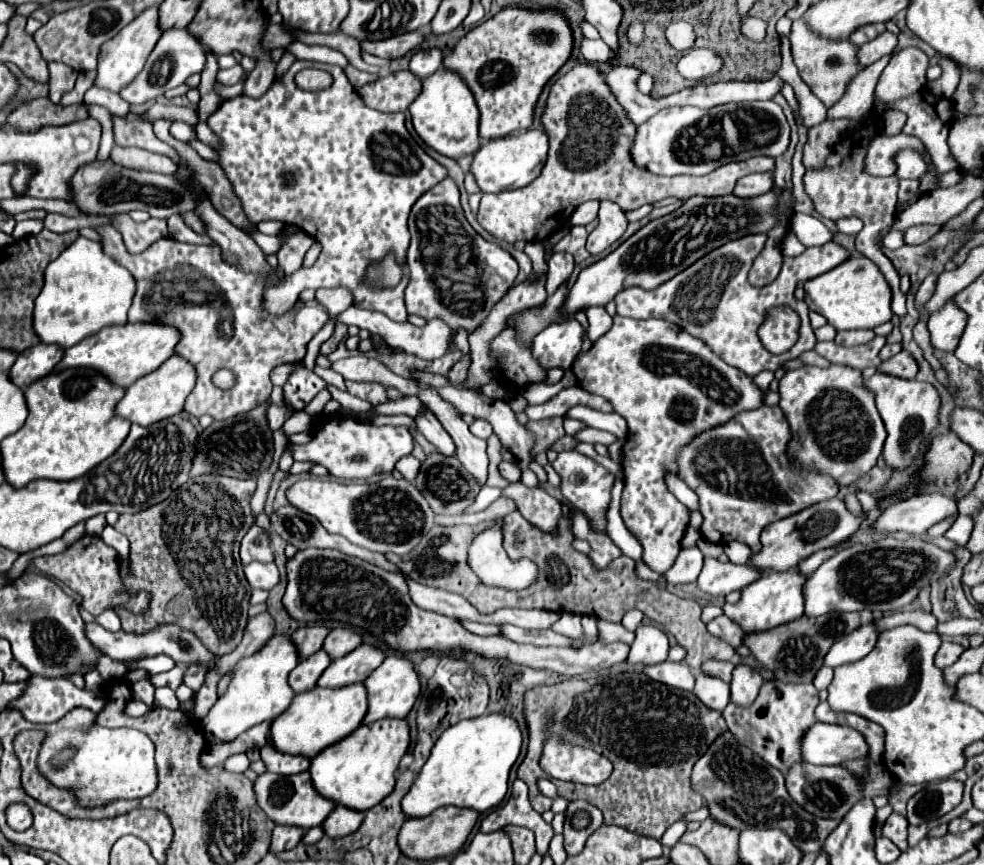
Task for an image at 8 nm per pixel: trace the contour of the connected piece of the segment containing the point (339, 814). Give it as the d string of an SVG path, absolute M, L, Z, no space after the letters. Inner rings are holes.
M337 805L333 809L333 813L325 819L323 829L325 829L325 835L329 835L329 837L345 837L345 835L351 835L353 831L357 831L361 827L363 819L365 819L363 811L351 811L349 807Z

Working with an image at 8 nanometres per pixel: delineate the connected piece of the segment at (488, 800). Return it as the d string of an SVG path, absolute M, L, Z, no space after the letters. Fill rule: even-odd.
M485 713L451 725L437 739L409 795L403 799L405 815L425 817L443 805L473 807L481 813L497 807L505 799L509 771L521 753L521 743L517 721L503 713Z

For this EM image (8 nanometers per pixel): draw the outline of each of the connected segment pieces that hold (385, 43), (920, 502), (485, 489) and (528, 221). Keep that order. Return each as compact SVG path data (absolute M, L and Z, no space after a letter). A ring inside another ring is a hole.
M413 31L411 35L395 35L391 39L381 39L381 41L363 41L361 51L385 59L397 59L413 51L421 41L423 41L423 33Z
M939 491L915 495L915 499L907 499L889 507L881 513L881 517L871 525L879 533L925 533L931 525L957 515L957 505L951 497L941 495Z
M483 486L475 498L474 504L465 513L475 513L486 509L501 496L502 490L495 487Z
M577 65L569 73L561 75L553 85L551 93L547 99L545 113L541 117L543 127L549 135L551 149L549 157L543 165L541 175L529 183L527 187L519 191L509 191L509 193L497 193L497 195L483 195L477 219L483 229L487 229L491 235L515 243L515 241L545 241L557 231L567 227L567 221L571 213L585 201L615 201L623 211L633 211L645 203L657 203L665 197L677 197L677 199L689 199L691 195L705 195L705 197L719 197L719 195L729 195L735 189L735 183L751 173L765 173L773 171L775 159L773 157L751 157L741 163L727 163L719 169L715 169L709 175L703 177L691 177L691 175L677 175L677 177L663 177L645 171L643 167L637 167L631 157L631 145L635 139L635 123L627 117L625 109L619 105L615 95L611 93L609 85L605 83L605 75L597 71L593 65Z

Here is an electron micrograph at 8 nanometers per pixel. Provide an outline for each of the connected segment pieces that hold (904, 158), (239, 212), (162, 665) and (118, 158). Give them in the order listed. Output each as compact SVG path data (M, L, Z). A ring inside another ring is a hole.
M901 151L897 157L897 177L899 179L919 179L927 165L923 163L923 157L917 151Z
M163 119L153 121L153 133L155 133L161 141L165 141L167 145L175 147L175 149L179 151L179 155L181 155L183 165L191 167L191 171L195 171L195 177L197 177L199 181L203 181L203 187L207 187L211 205L213 205L229 223L233 223L233 225L239 227L241 231L253 233L253 231L255 231L255 223L251 223L251 221L245 217L243 207L241 207L241 201L239 201L239 197L235 195L233 185L231 185L231 181L227 179L225 171L223 171L217 163L203 161L189 145L175 141L175 139L169 135L169 127L171 127L171 121L163 121Z
M159 655L151 658L144 659L132 659L125 662L125 666L128 671L134 670L136 668L144 668L150 674L157 674L161 672L166 672L175 666L174 660L166 655Z
M113 147L111 151L111 159L127 169L149 169L149 171L159 171L163 175L171 175L171 171L175 171L175 163L165 157L165 155L157 155L157 153L149 153L137 147Z

